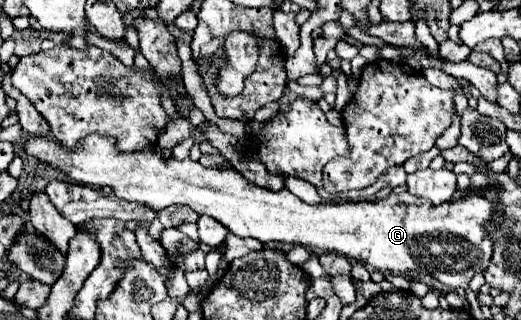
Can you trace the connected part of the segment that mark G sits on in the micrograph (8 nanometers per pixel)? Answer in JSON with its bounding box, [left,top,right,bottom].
[23,134,495,290]

